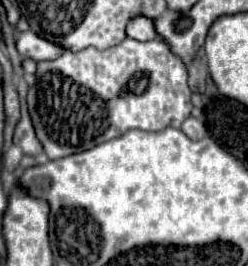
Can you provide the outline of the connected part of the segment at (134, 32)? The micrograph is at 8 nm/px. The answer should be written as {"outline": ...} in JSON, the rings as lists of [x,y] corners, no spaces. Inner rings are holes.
{"outline":[[[134,16],[130,18],[128,26],[126,26],[126,34],[134,40],[140,40],[140,42],[146,42],[146,40],[154,40],[156,38],[156,30],[152,26],[152,20],[150,18],[144,18],[144,16]]]}

